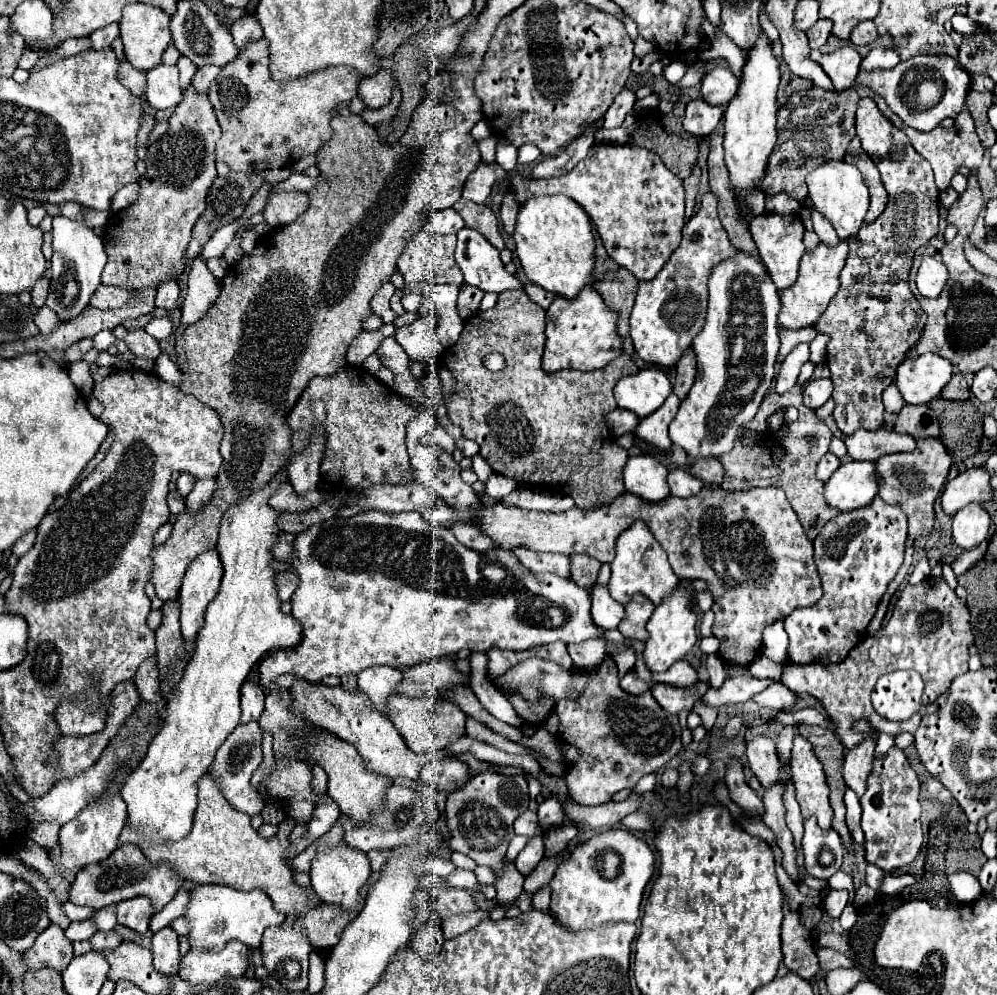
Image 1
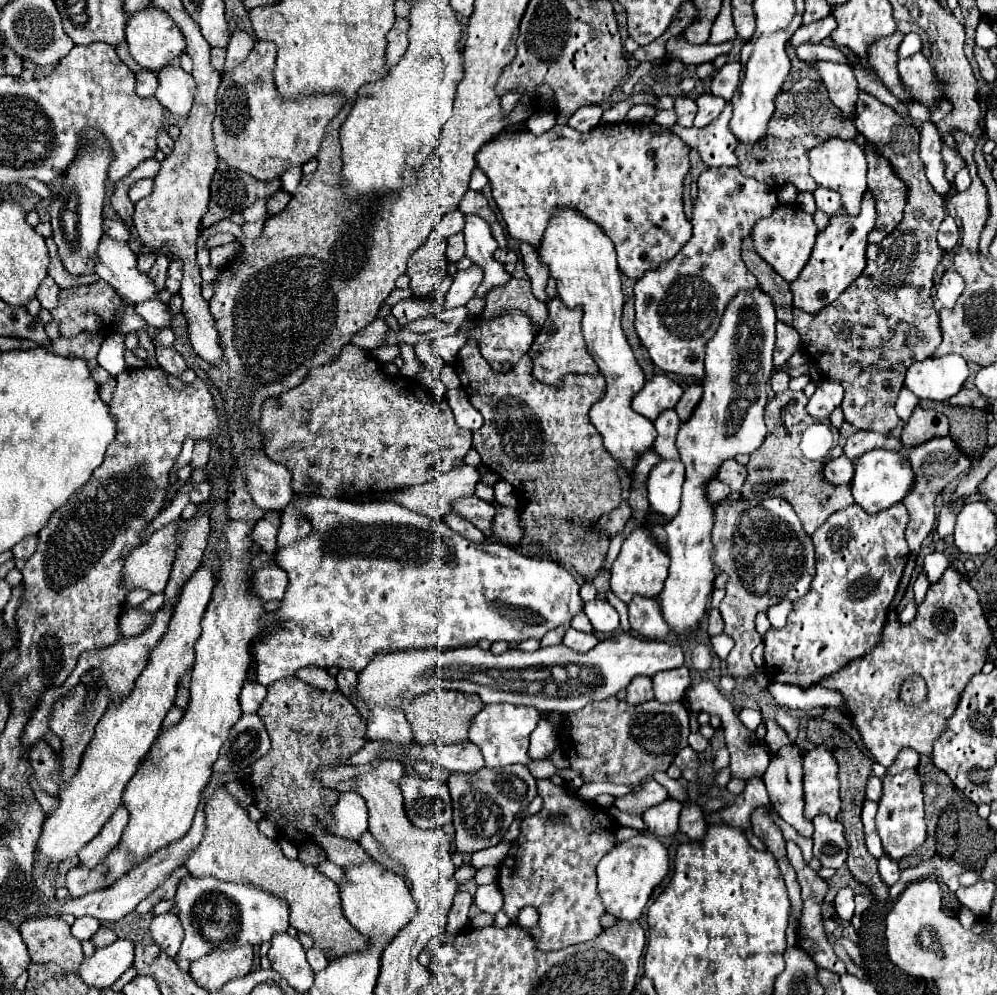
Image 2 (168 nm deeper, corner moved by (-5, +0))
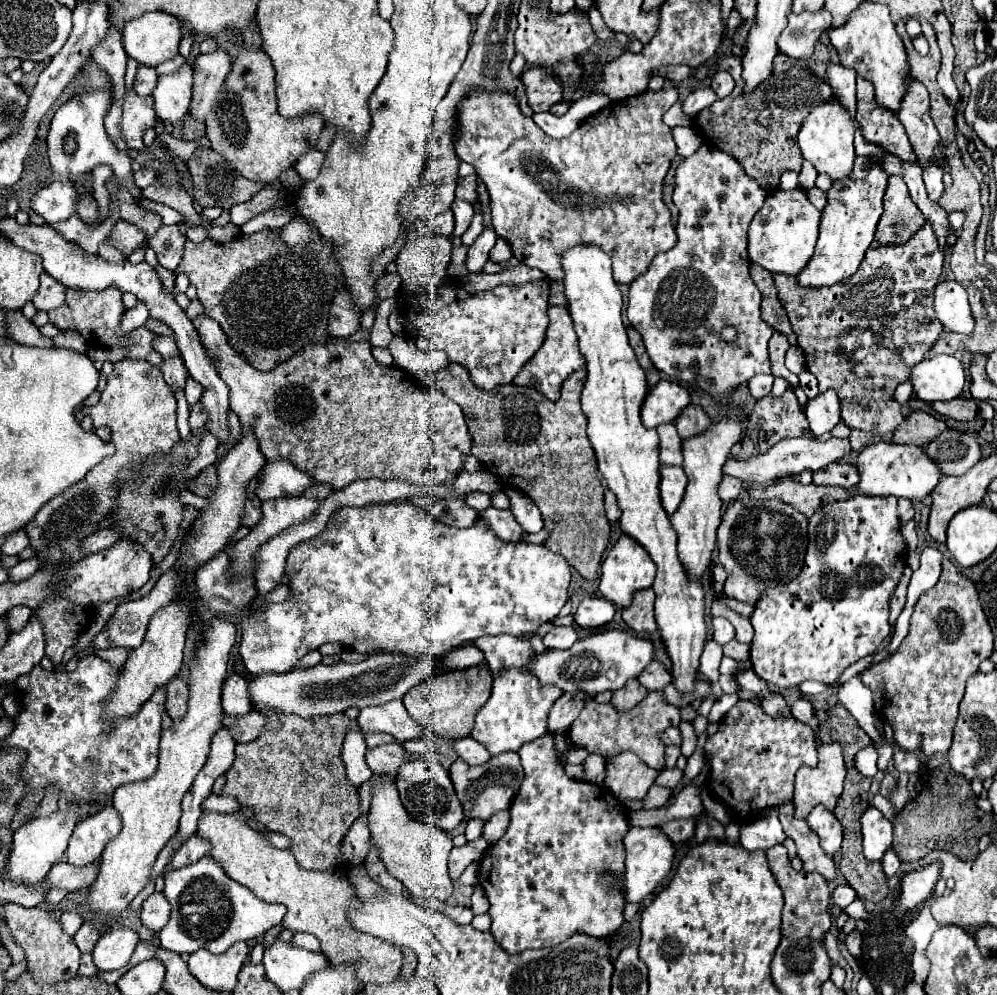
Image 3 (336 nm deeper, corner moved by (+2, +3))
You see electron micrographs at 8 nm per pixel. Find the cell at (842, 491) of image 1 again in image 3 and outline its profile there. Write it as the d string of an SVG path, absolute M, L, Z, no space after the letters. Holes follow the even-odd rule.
M876 442L860 450L856 458L856 468L860 482L856 484L856 490L866 496L896 496L896 498L908 498L908 500L922 500L926 498L936 484L940 482L940 472L930 460L922 448L918 446L900 446L900 444L888 444L888 442Z

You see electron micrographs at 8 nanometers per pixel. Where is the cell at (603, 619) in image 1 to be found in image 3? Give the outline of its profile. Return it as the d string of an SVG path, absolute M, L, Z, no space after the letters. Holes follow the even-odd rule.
M598 596L584 598L574 614L576 624L582 628L598 628L612 622L612 618L614 618L614 604Z

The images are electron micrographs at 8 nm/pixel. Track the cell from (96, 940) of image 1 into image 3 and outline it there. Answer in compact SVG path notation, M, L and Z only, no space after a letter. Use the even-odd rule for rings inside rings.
M84 922L82 928L74 936L74 942L80 948L80 952L90 952L94 948L94 944L98 942L98 938L100 938L100 932L90 922Z

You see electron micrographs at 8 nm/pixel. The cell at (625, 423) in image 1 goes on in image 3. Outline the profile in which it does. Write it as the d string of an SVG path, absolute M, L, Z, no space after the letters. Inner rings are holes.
M576 244L562 252L562 270L568 310L588 370L588 380L582 390L582 412L588 418L588 440L596 452L598 470L618 498L622 510L620 528L638 540L658 566L652 586L656 592L656 622L674 664L672 682L678 690L690 692L706 638L704 592L700 580L690 582L682 572L676 556L676 532L670 526L668 514L660 508L658 434L654 428L644 428L640 420L640 406L648 386L644 370L628 344L622 322L622 294L612 278L612 260L596 244Z

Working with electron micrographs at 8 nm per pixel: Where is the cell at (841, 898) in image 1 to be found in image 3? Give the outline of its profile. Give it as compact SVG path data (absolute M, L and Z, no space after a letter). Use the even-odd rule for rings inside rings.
M848 884L846 886L836 886L834 892L832 892L832 904L840 906L840 908L846 908L854 898L856 898L856 892Z

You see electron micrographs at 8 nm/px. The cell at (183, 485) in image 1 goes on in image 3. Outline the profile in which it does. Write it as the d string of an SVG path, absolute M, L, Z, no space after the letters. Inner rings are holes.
M196 404L196 406L192 408L192 412L190 412L190 418L188 418L188 424L190 424L192 432L196 432L196 430L202 430L202 426L204 426L204 414L200 412L200 404Z

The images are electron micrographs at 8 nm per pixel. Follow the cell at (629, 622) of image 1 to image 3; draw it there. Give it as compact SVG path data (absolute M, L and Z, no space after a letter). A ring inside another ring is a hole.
M652 588L634 592L634 600L622 610L622 620L640 636L652 634L658 624L654 620L654 592Z

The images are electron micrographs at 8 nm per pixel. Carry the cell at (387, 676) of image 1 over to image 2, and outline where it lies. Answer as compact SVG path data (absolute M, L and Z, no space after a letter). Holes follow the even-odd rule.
M373 707L367 721L367 739L377 741L393 741L393 743L409 743L413 741L411 725L399 709Z

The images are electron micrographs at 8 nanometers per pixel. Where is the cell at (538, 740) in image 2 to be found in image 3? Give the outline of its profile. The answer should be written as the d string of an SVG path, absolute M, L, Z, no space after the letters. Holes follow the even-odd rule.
M544 734L520 746L518 754L524 766L524 782L510 806L510 826L496 844L488 846L480 862L478 880L490 902L490 932L508 954L518 954L528 948L558 946L578 932L606 938L624 922L624 900L620 900L620 892L604 892L604 888L596 884L596 876L604 872L604 868L616 872L618 876L624 872L622 838L630 828L628 810L624 812L620 800L616 800L606 786L568 778L558 762L554 744L554 734Z

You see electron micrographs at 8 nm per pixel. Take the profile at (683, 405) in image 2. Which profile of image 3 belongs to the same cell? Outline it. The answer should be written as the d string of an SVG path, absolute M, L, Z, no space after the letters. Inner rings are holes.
M688 404L676 418L676 428L678 428L678 434L682 438L690 438L694 434L700 434L704 428L708 428L710 424L710 418L706 416L706 412L702 410L702 406L696 406L696 404Z

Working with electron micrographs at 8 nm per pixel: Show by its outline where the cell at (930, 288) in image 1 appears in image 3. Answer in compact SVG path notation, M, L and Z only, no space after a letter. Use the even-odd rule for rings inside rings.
M944 280L936 284L934 312L944 328L960 334L972 334L974 318L968 306L968 294L956 280Z

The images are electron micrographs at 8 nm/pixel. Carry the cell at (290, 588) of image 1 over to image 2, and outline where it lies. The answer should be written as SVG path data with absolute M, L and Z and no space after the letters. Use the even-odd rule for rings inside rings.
M271 563L271 565L255 571L251 575L249 583L251 583L253 593L259 599L263 599L263 601L273 601L273 599L281 601L283 595L285 595L285 589L287 589L289 581L287 581L287 573L279 565Z

